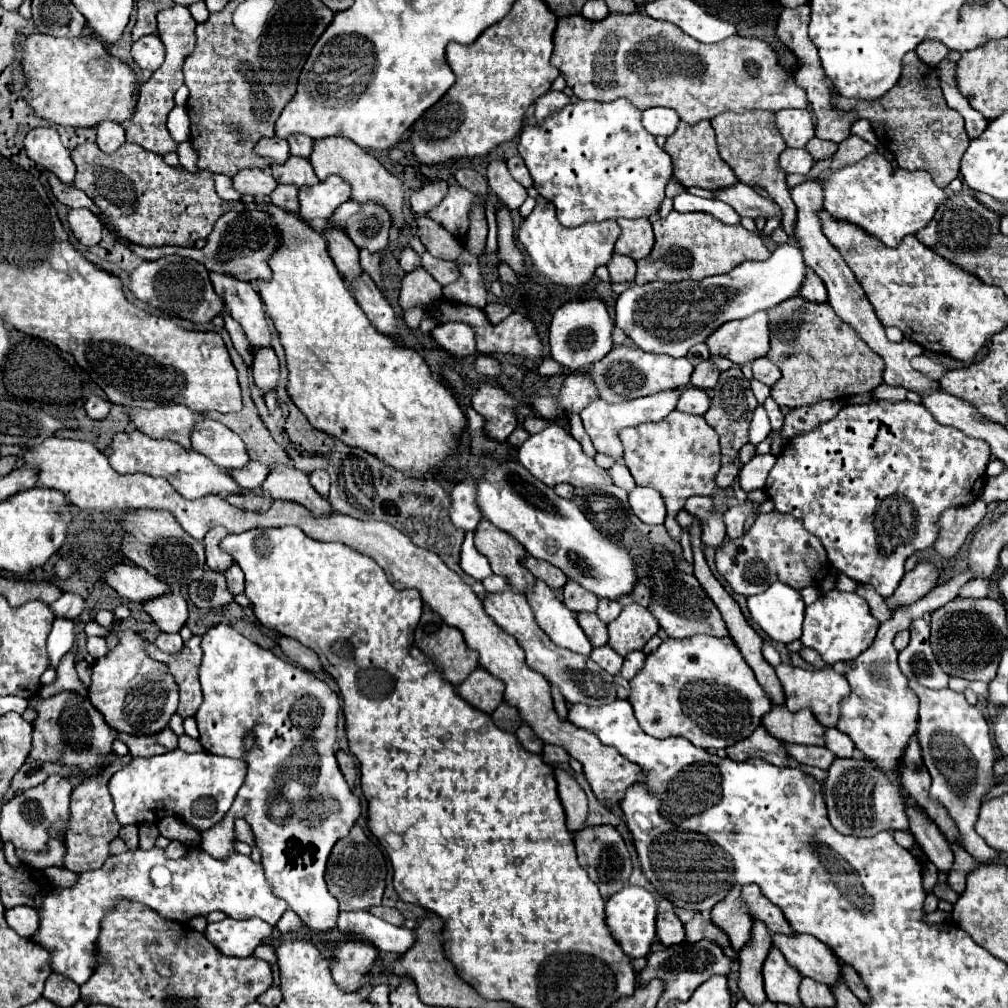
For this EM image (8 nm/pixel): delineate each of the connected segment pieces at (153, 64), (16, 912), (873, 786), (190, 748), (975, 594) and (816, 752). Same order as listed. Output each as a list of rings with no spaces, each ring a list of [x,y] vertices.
[[[151,34],[151,36],[139,38],[137,42],[133,42],[131,54],[133,54],[133,60],[137,62],[137,66],[141,70],[155,72],[157,66],[161,66],[165,60],[165,46],[159,40],[159,36]]]
[[[17,906],[17,908],[7,910],[5,920],[19,936],[33,936],[35,924],[39,924],[37,912],[33,908],[25,908],[25,906]]]
[[[837,758],[825,780],[825,804],[833,828],[845,836],[871,838],[881,830],[909,830],[905,804],[897,788],[869,760]]]
[[[183,734],[183,736],[179,738],[179,748],[185,750],[185,752],[201,752],[201,750],[203,750],[203,746],[199,744],[199,740],[193,740],[193,738],[189,738],[187,734]]]
[[[973,578],[971,582],[967,582],[963,588],[961,588],[961,592],[959,592],[959,596],[969,596],[969,598],[981,598],[981,596],[987,596],[987,590],[989,590],[989,580],[981,580],[981,578]]]
[[[785,744],[785,750],[789,752],[789,756],[793,756],[797,762],[801,764],[809,764],[809,766],[817,766],[821,770],[827,770],[831,766],[831,762],[837,758],[831,750],[823,748],[823,746],[797,746],[797,744]]]

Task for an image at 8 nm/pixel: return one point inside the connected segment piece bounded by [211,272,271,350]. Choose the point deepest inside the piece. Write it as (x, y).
(243, 302)

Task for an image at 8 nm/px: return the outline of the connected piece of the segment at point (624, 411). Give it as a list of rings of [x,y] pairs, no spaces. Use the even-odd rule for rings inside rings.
[[[681,388],[679,390],[667,390],[667,392],[661,392],[661,394],[651,394],[651,396],[645,396],[645,398],[637,398],[637,400],[629,400],[629,402],[619,402],[619,404],[611,404],[611,402],[605,402],[605,400],[591,402],[587,408],[581,410],[581,420],[583,420],[585,432],[589,434],[589,438],[591,438],[591,442],[593,442],[597,452],[609,454],[617,462],[621,462],[623,450],[621,450],[621,442],[617,438],[617,432],[621,428],[637,426],[637,424],[643,424],[643,422],[661,422],[669,412],[675,410],[681,392],[683,392]]]

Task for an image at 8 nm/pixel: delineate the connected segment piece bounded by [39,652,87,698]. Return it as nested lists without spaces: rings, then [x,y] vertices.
[[[69,652],[61,658],[61,664],[57,666],[57,680],[49,686],[43,686],[41,688],[41,698],[49,698],[49,696],[55,696],[63,690],[73,690],[73,692],[79,692],[79,694],[87,694],[87,688],[81,684],[81,680],[77,678],[77,672],[75,672],[75,654]]]

